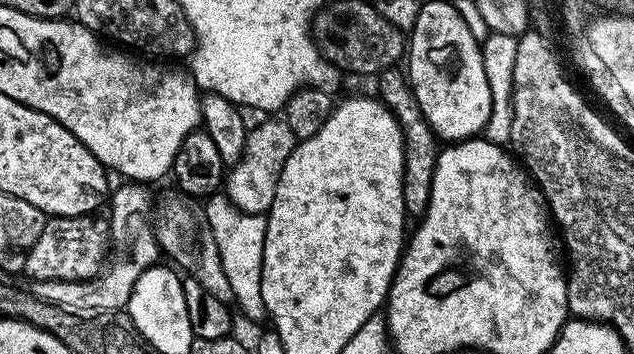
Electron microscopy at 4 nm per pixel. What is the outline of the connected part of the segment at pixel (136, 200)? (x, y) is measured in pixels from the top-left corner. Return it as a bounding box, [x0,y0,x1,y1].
[30,183,161,315]

